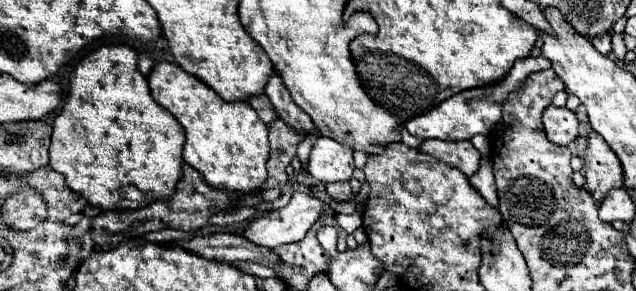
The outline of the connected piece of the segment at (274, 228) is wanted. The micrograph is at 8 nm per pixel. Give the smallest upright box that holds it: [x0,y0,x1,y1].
[242,192,324,248]

